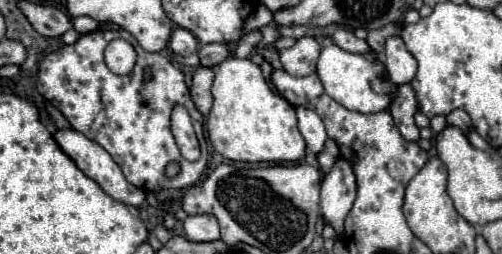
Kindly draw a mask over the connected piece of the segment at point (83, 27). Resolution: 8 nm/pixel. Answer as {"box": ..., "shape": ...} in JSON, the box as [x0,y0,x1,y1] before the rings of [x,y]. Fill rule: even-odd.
{"box":[73,16,97,34],"shape":[[[79,16],[79,18],[73,18],[73,28],[79,32],[79,34],[87,34],[87,32],[95,32],[97,30],[97,22],[89,16]]]}

